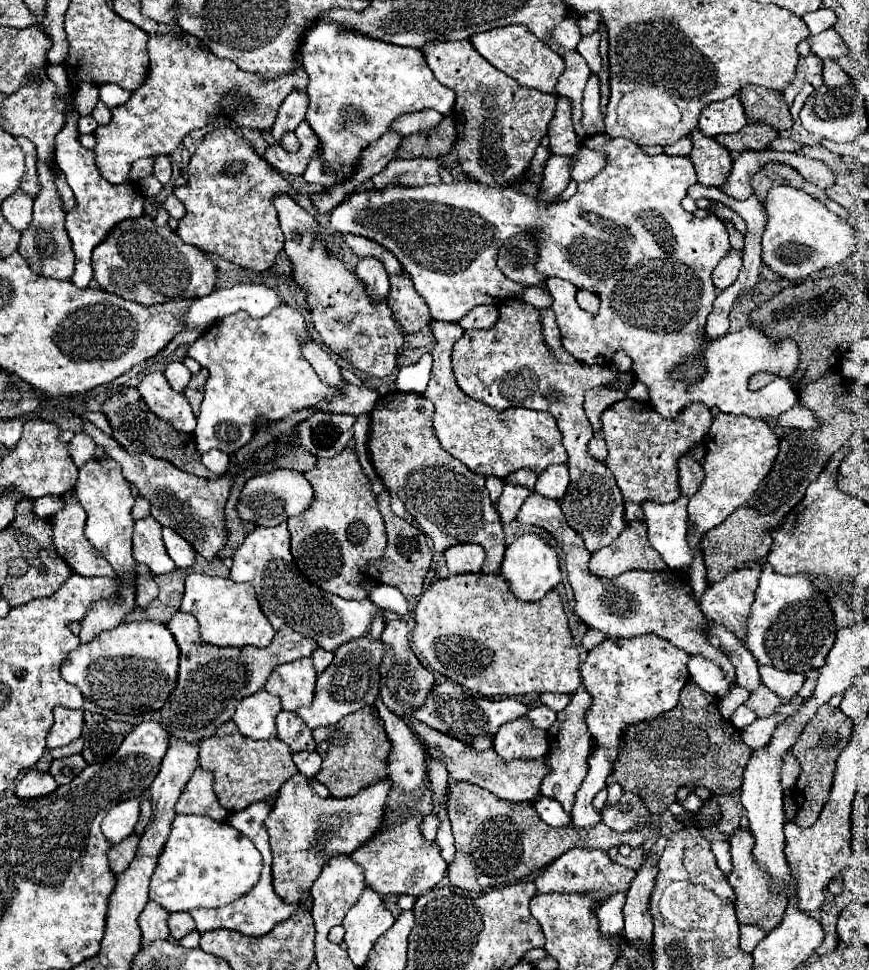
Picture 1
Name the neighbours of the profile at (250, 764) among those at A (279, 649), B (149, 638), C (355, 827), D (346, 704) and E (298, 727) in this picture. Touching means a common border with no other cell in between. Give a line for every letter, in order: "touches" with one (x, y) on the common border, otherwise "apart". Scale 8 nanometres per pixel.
A: touches (216, 730)
B: apart
C: touches (286, 781)
D: apart
E: touches (285, 742)

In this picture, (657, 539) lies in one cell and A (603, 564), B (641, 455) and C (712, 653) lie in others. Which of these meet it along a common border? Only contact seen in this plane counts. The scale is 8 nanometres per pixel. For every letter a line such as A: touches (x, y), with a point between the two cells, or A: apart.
A: touches (652, 546)
B: touches (660, 502)
C: touches (674, 568)

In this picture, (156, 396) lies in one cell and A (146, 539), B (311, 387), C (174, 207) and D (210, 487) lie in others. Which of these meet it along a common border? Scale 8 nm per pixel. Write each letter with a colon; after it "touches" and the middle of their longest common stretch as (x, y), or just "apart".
A: apart
B: touches (195, 424)
C: apart
D: apart

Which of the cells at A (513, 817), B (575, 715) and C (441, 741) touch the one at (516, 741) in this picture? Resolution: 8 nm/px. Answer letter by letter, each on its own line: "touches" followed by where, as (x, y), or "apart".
A: apart
B: touches (548, 742)
C: touches (515, 759)

